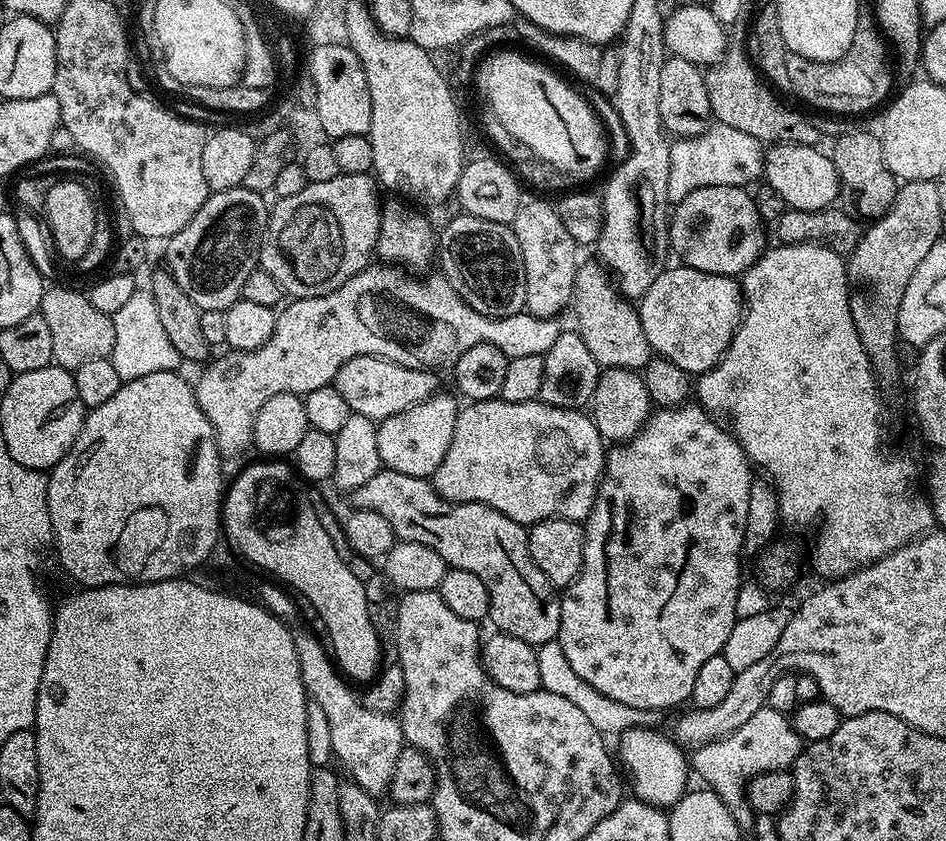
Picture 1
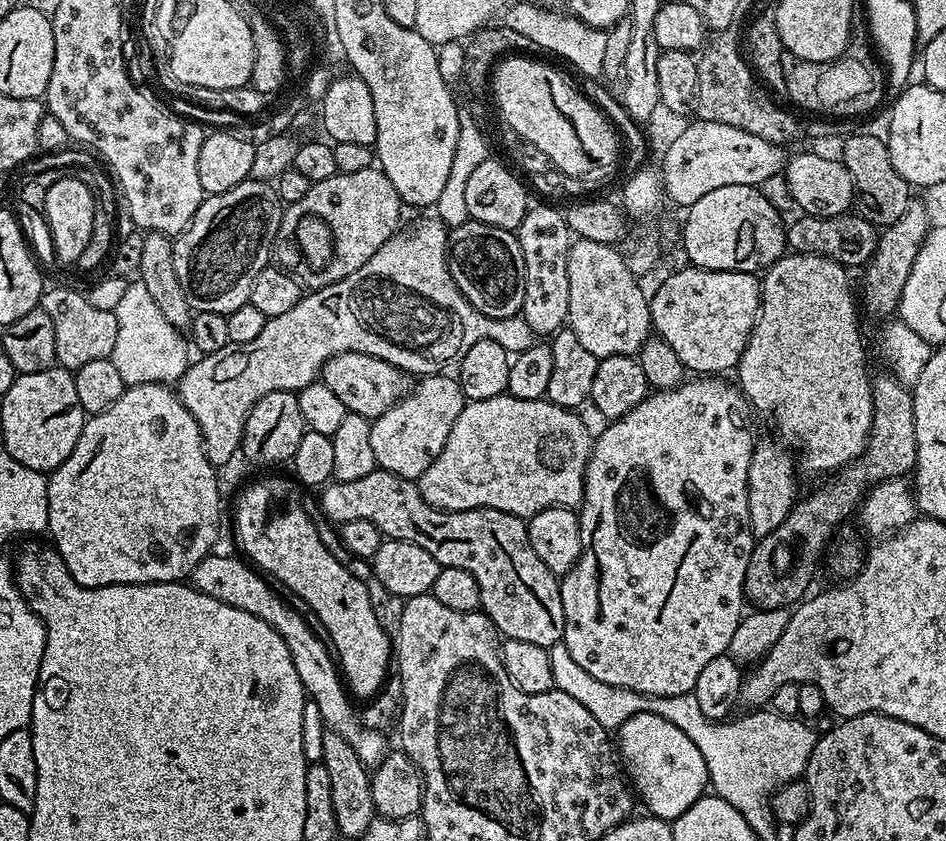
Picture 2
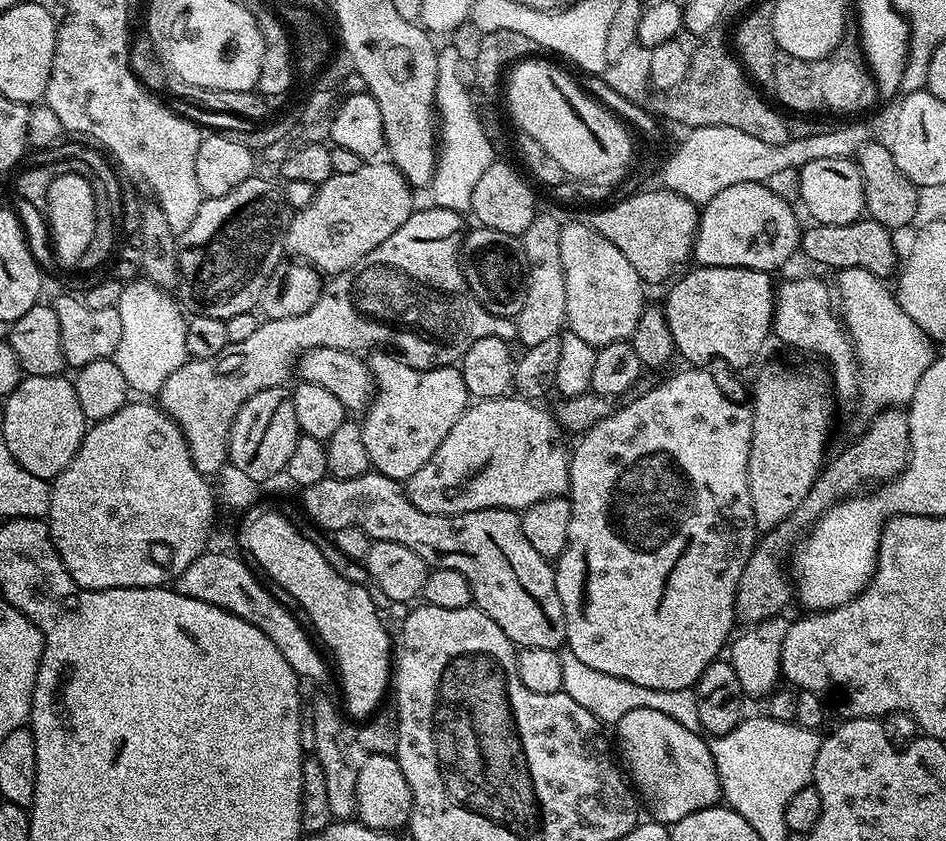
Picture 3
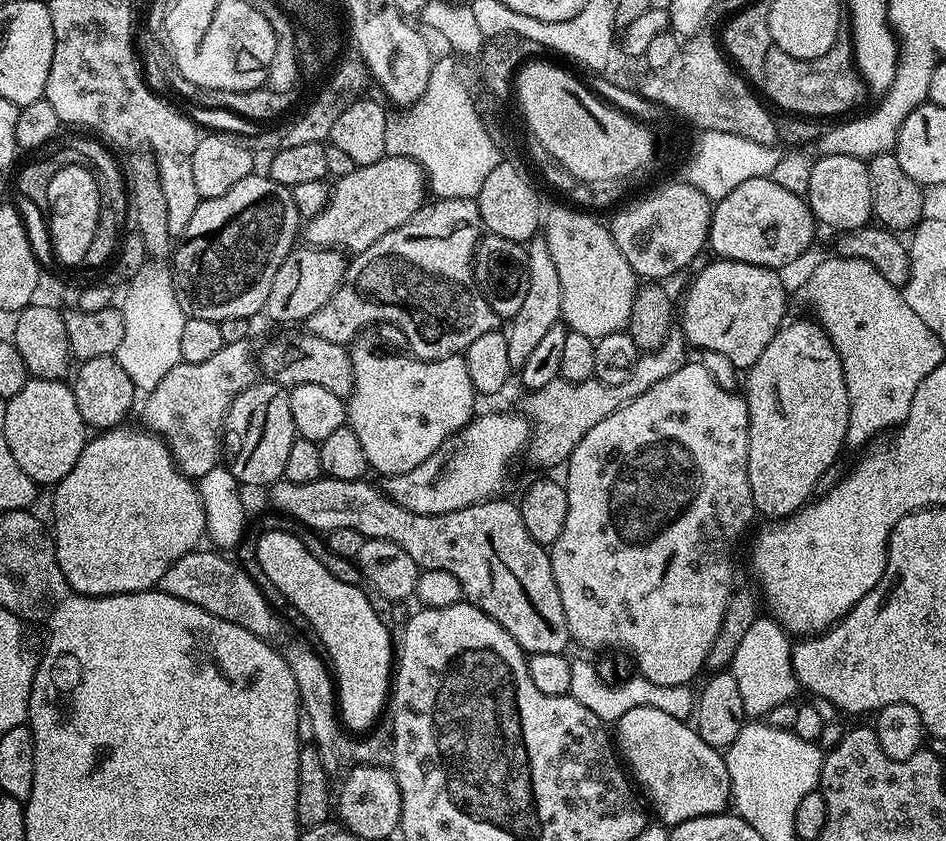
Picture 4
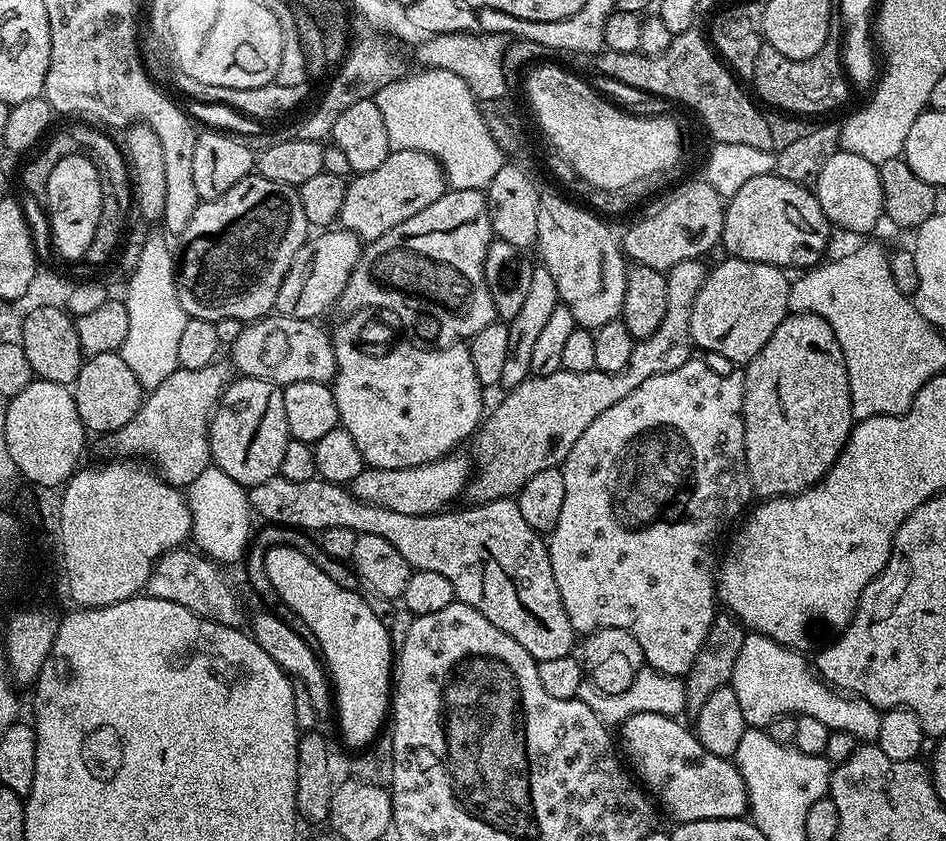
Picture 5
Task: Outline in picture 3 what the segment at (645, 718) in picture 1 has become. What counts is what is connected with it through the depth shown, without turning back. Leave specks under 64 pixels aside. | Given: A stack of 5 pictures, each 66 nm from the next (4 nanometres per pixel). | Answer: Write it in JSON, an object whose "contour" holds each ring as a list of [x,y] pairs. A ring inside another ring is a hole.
{"contour":[[[564,650],[560,652],[562,658],[562,691],[578,706],[586,706],[590,714],[608,726],[615,726],[619,719],[630,710],[658,710],[661,714],[680,720],[680,699],[682,693],[678,690],[650,690],[646,686],[634,686],[634,682],[623,680],[610,674],[602,674],[602,670],[594,670],[594,666],[586,666],[586,662],[574,658],[574,654]]]}

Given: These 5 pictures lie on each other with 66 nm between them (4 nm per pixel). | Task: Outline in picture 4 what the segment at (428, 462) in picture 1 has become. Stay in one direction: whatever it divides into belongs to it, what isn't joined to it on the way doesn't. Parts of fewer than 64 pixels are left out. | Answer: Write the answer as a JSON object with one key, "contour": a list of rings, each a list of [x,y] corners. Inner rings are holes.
{"contour":[[[357,336],[350,345],[354,386],[346,400],[346,424],[354,430],[354,434],[358,434],[358,442],[362,442],[362,451],[366,453],[366,462],[373,473],[381,472],[384,478],[406,474],[414,470],[414,466],[422,466],[422,462],[426,462],[426,458],[430,458],[442,442],[468,425],[477,411],[478,394],[470,382],[463,355],[441,360],[419,360],[411,354],[383,356],[368,349],[366,336]]]}

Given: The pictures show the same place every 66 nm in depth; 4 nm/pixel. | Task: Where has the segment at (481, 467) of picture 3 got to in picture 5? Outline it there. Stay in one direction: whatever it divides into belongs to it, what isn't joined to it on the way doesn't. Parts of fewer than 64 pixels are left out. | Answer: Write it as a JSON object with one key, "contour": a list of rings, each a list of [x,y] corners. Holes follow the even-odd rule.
{"contour":[[[453,450],[440,460],[435,460],[422,466],[410,466],[398,470],[386,470],[385,468],[364,467],[362,474],[352,481],[350,490],[359,500],[370,502],[374,506],[382,506],[386,510],[394,510],[398,514],[414,514],[415,516],[433,516],[436,512],[443,512],[449,507],[448,504],[456,495],[463,493],[468,487],[470,479],[470,460],[460,453],[460,450]]]}

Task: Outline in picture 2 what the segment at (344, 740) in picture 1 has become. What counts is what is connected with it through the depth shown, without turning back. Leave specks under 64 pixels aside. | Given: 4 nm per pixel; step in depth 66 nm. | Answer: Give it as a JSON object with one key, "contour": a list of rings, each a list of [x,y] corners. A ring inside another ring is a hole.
{"contour":[[[209,554],[202,558],[202,562],[198,562],[190,577],[192,587],[210,598],[218,598],[218,602],[226,602],[226,606],[238,606],[238,610],[246,610],[246,614],[254,614],[254,618],[262,618],[262,622],[278,630],[278,634],[282,634],[286,642],[286,650],[290,650],[290,658],[294,658],[294,666],[298,670],[298,678],[304,684],[307,699],[313,700],[318,710],[322,710],[325,725],[331,731],[342,734],[342,738],[354,748],[354,754],[358,754],[365,766],[379,764],[386,755],[385,733],[375,732],[373,728],[368,727],[358,715],[357,709],[356,712],[352,709],[353,701],[346,691],[337,661],[329,645],[318,635],[317,629],[312,629],[304,621],[305,613],[287,608],[283,598],[275,592],[277,589],[251,563],[243,559],[235,560],[232,556],[216,555]]]}

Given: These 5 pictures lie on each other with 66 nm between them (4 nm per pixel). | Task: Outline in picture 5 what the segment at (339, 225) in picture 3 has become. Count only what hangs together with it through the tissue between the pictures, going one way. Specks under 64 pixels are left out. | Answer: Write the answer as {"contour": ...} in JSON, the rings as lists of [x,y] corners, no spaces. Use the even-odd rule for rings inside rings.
{"contour":[[[418,150],[389,151],[386,162],[373,172],[361,172],[347,181],[346,202],[342,202],[339,223],[348,231],[371,242],[382,238],[386,230],[394,230],[406,218],[414,218],[418,210],[426,210],[430,202],[438,202],[446,190],[444,167],[430,154]]]}

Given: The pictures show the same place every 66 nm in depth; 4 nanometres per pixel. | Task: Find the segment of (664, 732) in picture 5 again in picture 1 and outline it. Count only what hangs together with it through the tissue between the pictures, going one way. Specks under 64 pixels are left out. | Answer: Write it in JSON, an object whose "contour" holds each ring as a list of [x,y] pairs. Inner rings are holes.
{"contour":[[[637,726],[622,732],[618,738],[621,756],[619,759],[630,772],[630,788],[631,791],[633,788],[633,795],[637,799],[659,808],[671,808],[687,789],[688,758],[686,754],[684,756],[683,747],[677,744],[675,739],[656,730],[658,729],[650,726]]]}

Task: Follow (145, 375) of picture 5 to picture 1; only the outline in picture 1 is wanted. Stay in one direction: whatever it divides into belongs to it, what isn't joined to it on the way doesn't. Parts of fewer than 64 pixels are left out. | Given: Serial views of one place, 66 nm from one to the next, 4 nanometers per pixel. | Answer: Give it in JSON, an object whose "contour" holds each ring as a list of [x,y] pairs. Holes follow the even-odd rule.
{"contour":[[[137,290],[122,309],[112,316],[114,322],[114,350],[110,357],[114,370],[118,370],[121,381],[142,378],[155,372],[170,372],[181,367],[178,350],[174,350],[170,338],[166,338],[166,329],[158,319],[158,309],[154,307],[151,291]]]}

